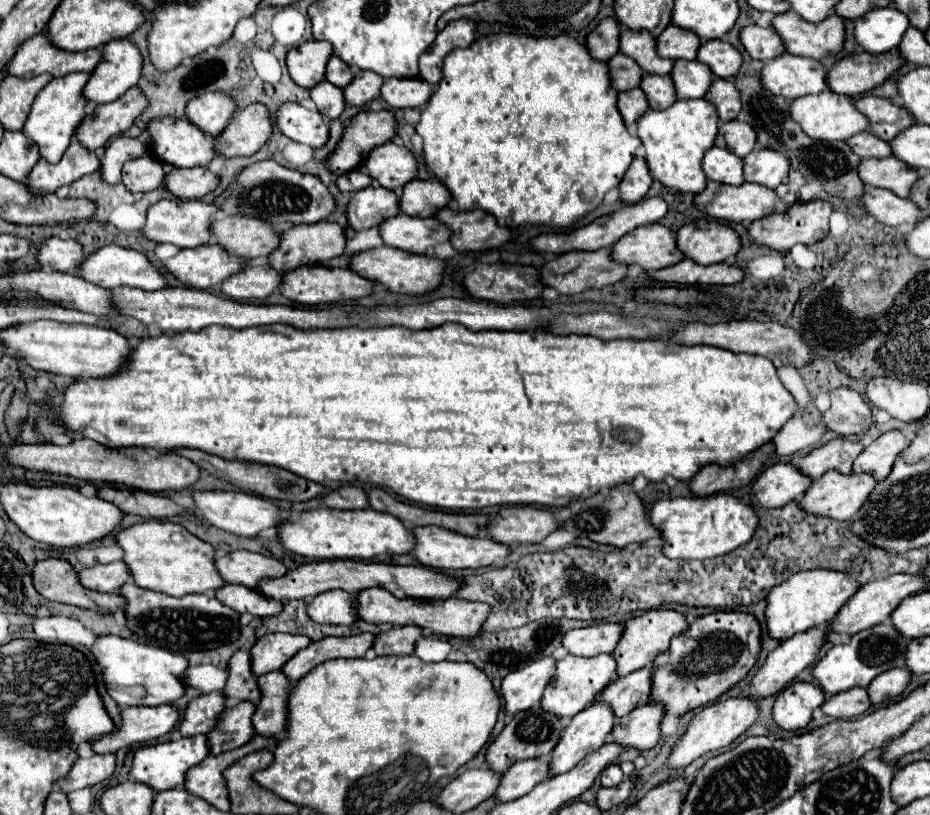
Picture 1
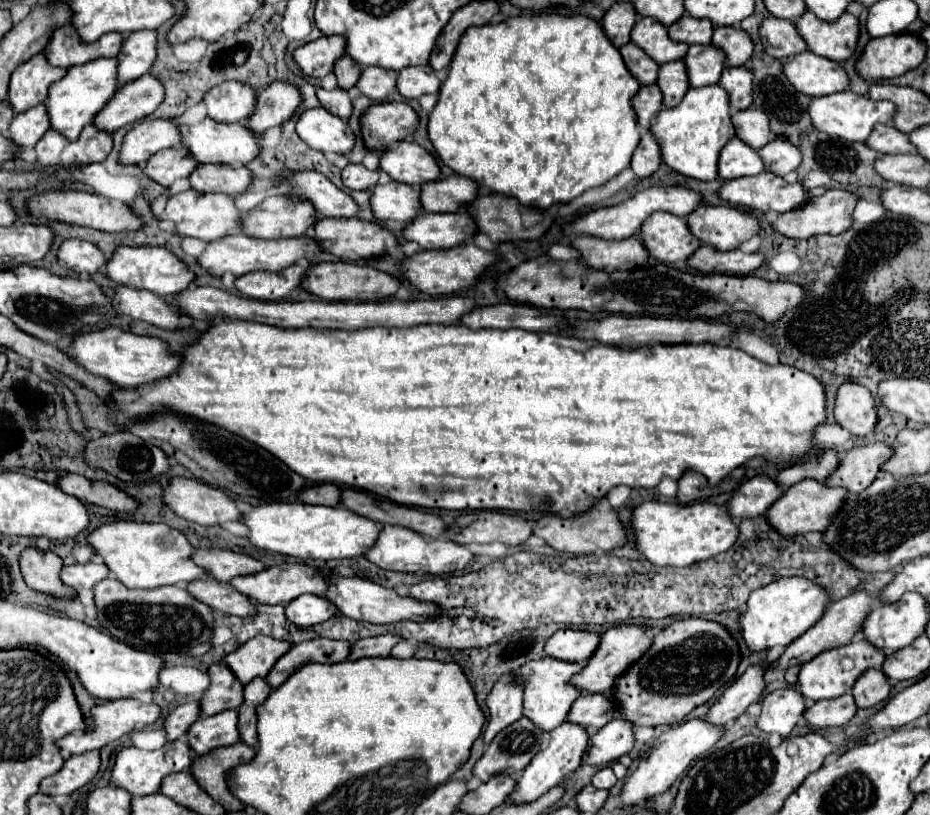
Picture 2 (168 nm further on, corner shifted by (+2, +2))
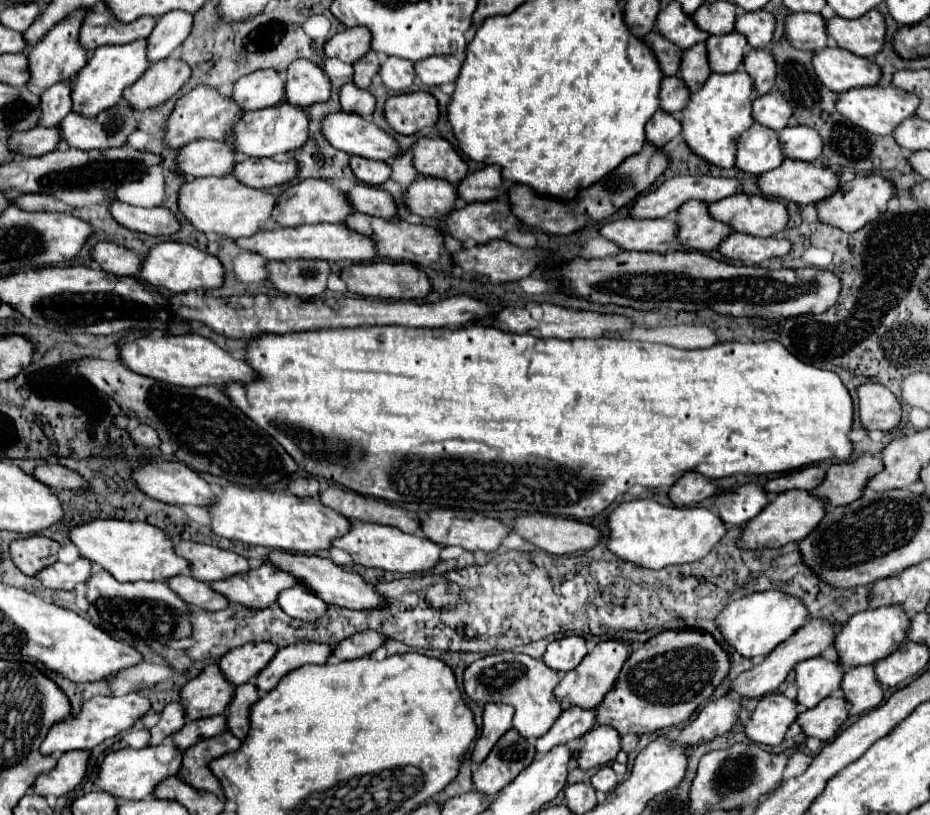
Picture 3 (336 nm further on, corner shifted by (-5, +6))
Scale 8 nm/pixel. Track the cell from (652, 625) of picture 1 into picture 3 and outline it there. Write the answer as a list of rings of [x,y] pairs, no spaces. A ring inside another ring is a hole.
[[[608,640],[608,642],[600,642],[594,646],[592,652],[586,654],[586,658],[570,672],[566,672],[558,686],[554,688],[554,696],[558,700],[558,704],[562,706],[562,710],[568,710],[572,706],[584,708],[584,710],[592,710],[596,708],[602,698],[606,696],[606,692],[612,688],[612,684],[616,682],[620,668],[624,666],[626,658],[630,656],[630,644],[618,642],[618,640]]]

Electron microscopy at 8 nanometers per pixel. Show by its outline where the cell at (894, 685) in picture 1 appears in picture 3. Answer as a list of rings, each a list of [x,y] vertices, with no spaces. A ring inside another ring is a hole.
[[[856,666],[846,670],[840,688],[850,704],[850,716],[860,716],[868,710],[874,710],[884,698],[872,666]]]

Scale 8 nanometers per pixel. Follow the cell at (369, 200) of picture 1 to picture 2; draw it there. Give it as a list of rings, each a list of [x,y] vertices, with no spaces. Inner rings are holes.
[[[399,182],[377,184],[369,198],[369,204],[377,222],[397,220],[407,224],[417,216],[417,210],[421,206],[419,188]]]

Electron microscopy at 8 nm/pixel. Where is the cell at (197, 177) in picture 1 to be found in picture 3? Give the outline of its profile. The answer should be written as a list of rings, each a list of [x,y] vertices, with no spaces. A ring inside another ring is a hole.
[[[238,158],[232,174],[246,186],[272,188],[292,182],[298,176],[298,162],[294,162],[294,158],[284,162],[274,158]]]

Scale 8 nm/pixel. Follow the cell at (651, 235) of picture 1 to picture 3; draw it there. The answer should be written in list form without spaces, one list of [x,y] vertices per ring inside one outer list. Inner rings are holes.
[[[690,200],[678,210],[678,240],[690,250],[712,252],[734,230],[716,218],[710,218],[708,204]]]

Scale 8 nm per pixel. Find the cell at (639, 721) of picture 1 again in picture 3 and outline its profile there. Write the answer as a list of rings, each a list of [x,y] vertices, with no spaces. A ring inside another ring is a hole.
[[[594,726],[576,742],[578,768],[590,770],[614,762],[620,750],[620,734],[612,726]]]

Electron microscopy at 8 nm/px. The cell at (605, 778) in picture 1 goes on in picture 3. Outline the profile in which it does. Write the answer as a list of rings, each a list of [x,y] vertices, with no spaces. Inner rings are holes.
[[[604,766],[590,778],[590,784],[594,786],[594,790],[608,794],[610,790],[614,790],[614,786],[618,786],[618,776],[614,774],[614,770],[610,766]]]

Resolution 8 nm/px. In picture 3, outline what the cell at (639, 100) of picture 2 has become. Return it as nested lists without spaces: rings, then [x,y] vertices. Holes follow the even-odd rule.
[[[678,76],[664,78],[662,90],[660,90],[660,102],[662,102],[664,112],[670,112],[670,114],[682,112],[688,98],[690,98],[690,90]]]

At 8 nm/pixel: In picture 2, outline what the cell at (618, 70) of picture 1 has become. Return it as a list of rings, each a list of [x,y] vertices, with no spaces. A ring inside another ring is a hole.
[[[625,44],[619,48],[621,56],[623,56],[623,62],[627,66],[627,70],[633,74],[633,78],[639,80],[641,86],[647,86],[647,84],[653,84],[657,80],[657,70],[659,66],[641,50],[637,48],[635,44]]]

